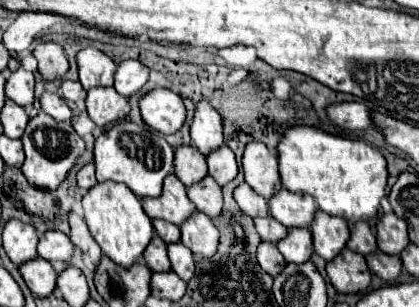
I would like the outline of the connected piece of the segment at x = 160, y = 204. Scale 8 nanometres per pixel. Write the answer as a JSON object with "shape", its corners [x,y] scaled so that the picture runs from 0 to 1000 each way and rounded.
{"shape":[[[403,570],[394,583],[384,642],[341,648],[341,681],[356,707],[389,713],[418,733],[442,726],[442,713],[451,713],[451,700],[470,687],[470,674],[461,674],[456,648],[446,642],[446,609],[422,583],[422,570]]]}

